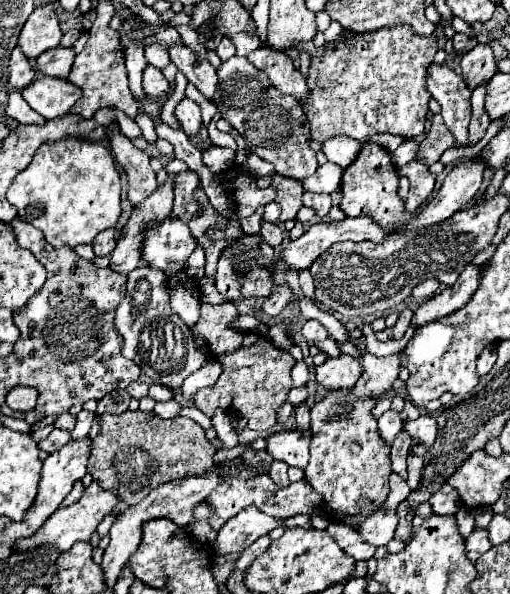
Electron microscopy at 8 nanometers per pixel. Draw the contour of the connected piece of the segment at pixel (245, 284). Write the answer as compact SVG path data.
M226 253L218 261L216 271L216 287L222 295L226 295L230 301L236 301L240 297L268 297L272 293L272 275L266 269L254 269L246 275L240 275L232 267L234 257L226 257Z

